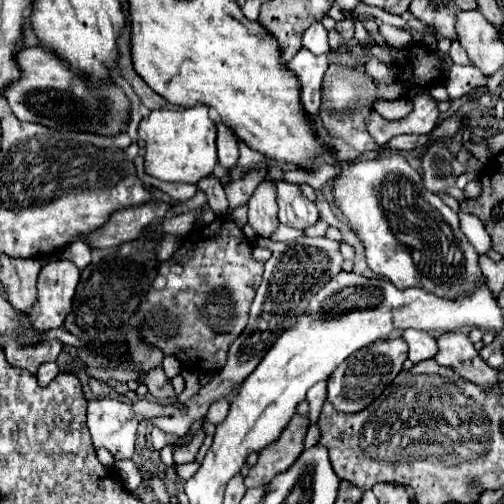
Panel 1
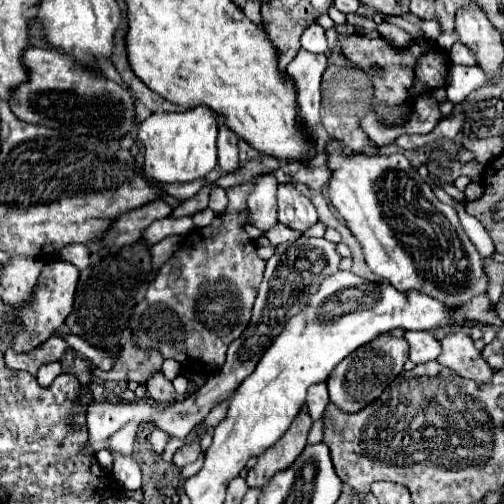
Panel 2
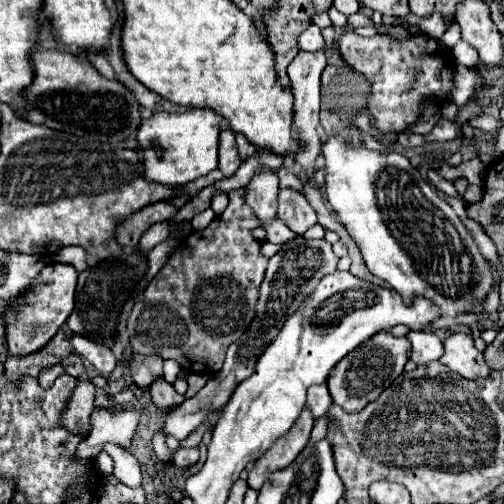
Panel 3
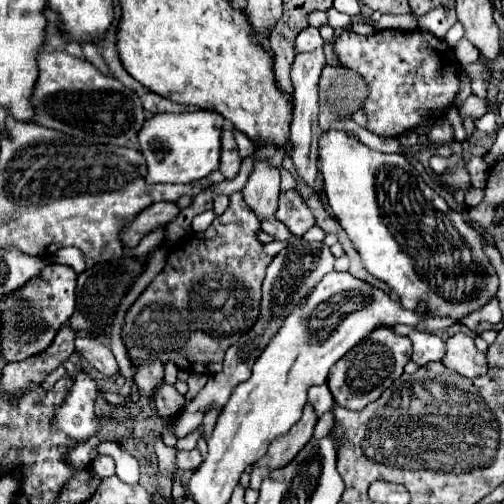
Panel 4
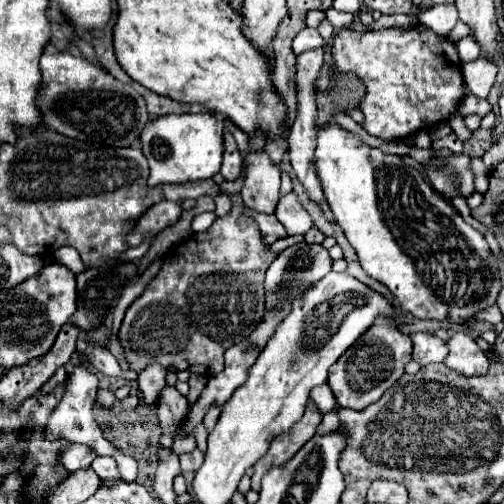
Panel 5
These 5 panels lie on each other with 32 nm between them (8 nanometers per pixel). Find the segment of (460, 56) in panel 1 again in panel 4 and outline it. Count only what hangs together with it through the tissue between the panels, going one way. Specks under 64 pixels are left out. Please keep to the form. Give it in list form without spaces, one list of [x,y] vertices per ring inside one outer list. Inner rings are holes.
[[[462,38],[456,46],[454,46],[454,52],[456,52],[456,58],[460,64],[472,64],[476,60],[480,60],[480,52],[474,48],[474,44],[466,38]]]

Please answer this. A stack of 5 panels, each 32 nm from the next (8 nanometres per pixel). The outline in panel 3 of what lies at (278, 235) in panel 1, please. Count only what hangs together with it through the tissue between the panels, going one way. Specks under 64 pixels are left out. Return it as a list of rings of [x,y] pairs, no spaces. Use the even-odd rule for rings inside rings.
[[[276,218],[276,220],[272,220],[268,226],[264,226],[264,230],[270,234],[270,242],[284,244],[284,242],[288,242],[288,240],[296,238],[296,234],[292,234],[292,230],[290,230],[284,222],[280,222],[278,218]]]

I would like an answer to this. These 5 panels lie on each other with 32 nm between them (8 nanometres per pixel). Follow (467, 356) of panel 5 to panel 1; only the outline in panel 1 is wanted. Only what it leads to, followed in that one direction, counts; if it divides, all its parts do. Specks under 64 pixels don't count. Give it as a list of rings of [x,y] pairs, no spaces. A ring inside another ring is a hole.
[[[446,332],[438,338],[440,352],[436,354],[436,362],[452,368],[458,376],[482,386],[490,388],[496,384],[498,370],[490,368],[470,342],[464,332]]]

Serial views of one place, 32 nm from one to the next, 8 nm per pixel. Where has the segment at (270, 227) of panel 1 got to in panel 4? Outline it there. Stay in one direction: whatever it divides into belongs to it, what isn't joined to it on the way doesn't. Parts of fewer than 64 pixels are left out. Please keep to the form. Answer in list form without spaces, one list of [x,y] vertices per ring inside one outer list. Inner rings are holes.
[[[258,158],[248,176],[246,186],[242,188],[242,194],[244,202],[258,216],[276,214],[276,204],[280,196],[280,170]]]

